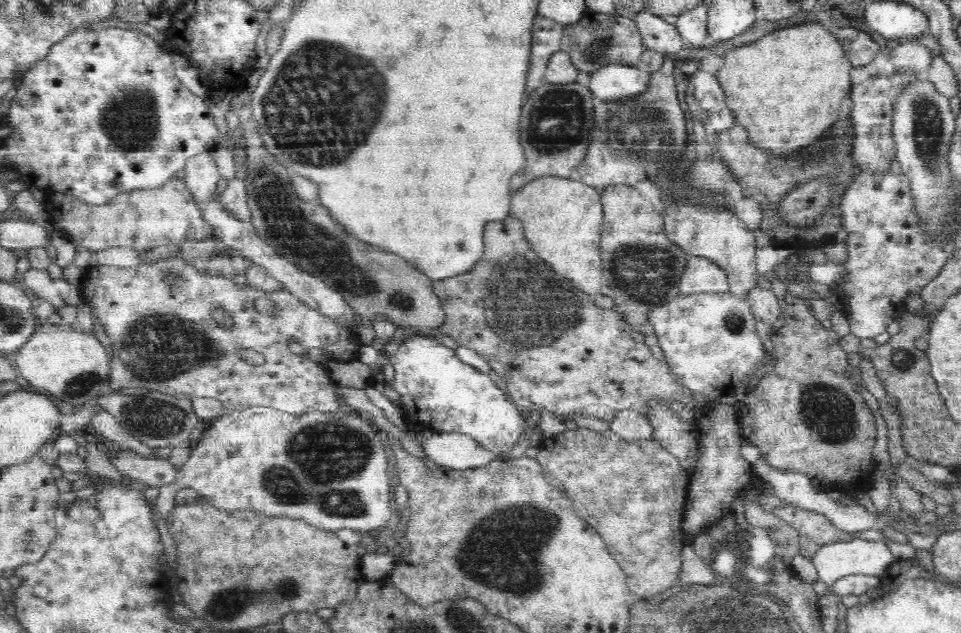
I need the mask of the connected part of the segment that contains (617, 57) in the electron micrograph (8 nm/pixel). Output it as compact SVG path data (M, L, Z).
M587 12L578 22L563 25L560 51L571 58L580 74L589 76L606 64L637 66L645 47L634 19L614 14Z

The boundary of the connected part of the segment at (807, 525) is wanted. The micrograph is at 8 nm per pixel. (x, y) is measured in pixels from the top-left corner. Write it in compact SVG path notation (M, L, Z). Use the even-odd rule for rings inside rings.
M789 505L776 508L773 513L796 528L799 536L799 554L809 559L812 559L824 545L852 539L852 533L838 531L828 518L821 514L814 514Z

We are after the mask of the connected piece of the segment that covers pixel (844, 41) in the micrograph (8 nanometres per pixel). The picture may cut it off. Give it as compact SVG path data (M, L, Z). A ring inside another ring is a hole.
M836 28L833 32L852 66L866 66L876 58L879 48L868 34L856 28Z

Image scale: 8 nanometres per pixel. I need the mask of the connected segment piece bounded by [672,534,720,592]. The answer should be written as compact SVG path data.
M691 534L687 536L682 551L682 564L678 575L678 582L672 592L676 592L688 585L708 584L712 585L720 580L712 566L707 565L691 547Z

